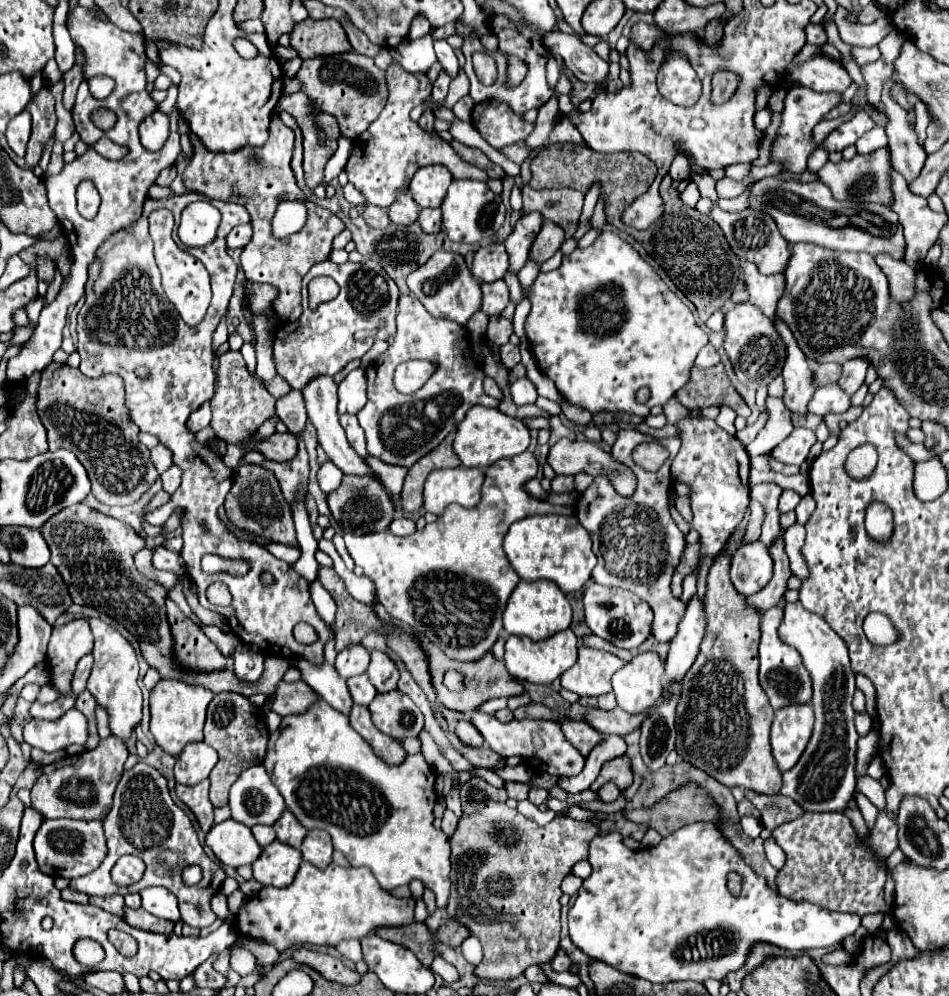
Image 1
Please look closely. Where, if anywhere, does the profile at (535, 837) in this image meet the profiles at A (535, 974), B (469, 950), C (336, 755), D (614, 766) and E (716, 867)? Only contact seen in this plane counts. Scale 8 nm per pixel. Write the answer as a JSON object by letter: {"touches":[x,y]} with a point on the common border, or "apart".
{"A":{"touches":[529,966]},"B":{"touches":[482,957]},"C":{"touches":[449,872]},"D":"apart","E":{"touches":[589,846]}}

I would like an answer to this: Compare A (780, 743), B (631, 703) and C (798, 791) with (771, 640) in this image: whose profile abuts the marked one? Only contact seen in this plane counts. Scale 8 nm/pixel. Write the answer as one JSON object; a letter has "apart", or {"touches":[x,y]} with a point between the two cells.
{"A":{"touches":[791,704]},"B":"apart","C":{"touches":[798,654]}}

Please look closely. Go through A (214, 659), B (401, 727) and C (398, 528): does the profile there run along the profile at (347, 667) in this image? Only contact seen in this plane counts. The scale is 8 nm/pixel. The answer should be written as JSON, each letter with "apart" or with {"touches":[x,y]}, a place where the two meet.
{"A":"apart","B":"apart","C":"apart"}

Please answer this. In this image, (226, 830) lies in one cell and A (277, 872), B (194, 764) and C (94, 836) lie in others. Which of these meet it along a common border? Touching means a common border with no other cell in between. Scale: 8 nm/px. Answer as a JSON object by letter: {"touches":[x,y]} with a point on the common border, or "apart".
{"A":{"touches":[258,857]},"B":"apart","C":"apart"}

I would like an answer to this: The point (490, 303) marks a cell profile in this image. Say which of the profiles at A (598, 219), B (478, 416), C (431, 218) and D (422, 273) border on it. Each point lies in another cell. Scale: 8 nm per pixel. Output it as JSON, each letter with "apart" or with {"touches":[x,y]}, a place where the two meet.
{"A":"apart","B":"apart","C":"apart","D":{"touches":[481,295]}}

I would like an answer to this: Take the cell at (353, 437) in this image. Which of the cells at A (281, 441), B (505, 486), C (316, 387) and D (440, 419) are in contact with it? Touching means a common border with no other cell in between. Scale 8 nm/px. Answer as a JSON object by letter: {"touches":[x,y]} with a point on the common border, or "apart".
{"A":"apart","B":"apart","C":{"touches":[347,440]},"D":{"touches":[364,434]}}

